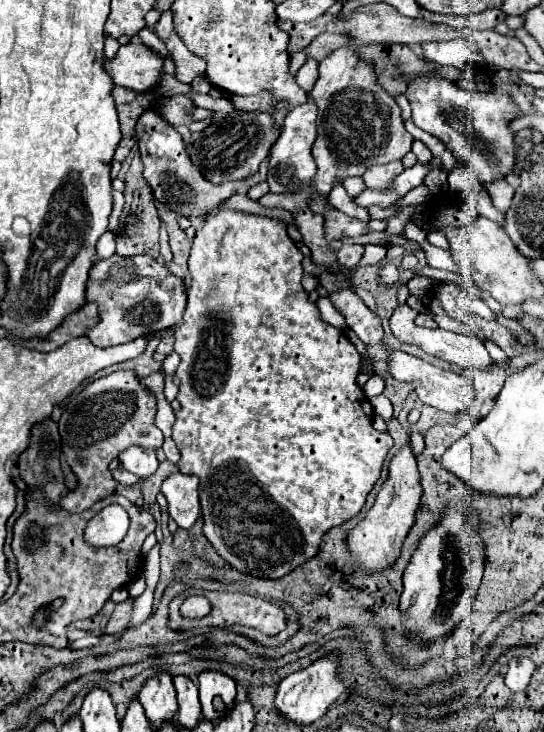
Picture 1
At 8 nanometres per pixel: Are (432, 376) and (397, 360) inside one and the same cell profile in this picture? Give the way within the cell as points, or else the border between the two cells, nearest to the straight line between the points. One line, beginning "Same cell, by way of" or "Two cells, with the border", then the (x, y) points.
Same cell, by way of (415, 370)

